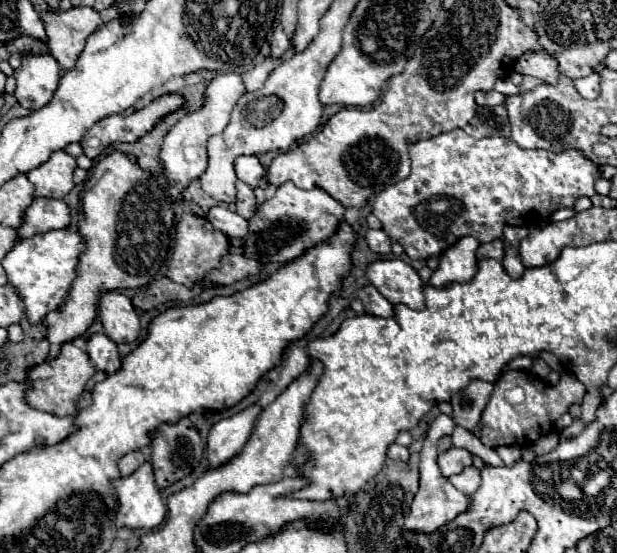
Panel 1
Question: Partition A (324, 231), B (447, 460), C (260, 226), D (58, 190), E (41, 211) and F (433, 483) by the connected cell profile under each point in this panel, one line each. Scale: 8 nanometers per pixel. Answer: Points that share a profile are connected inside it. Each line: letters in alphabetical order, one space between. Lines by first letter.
A C
B
D
E
F

